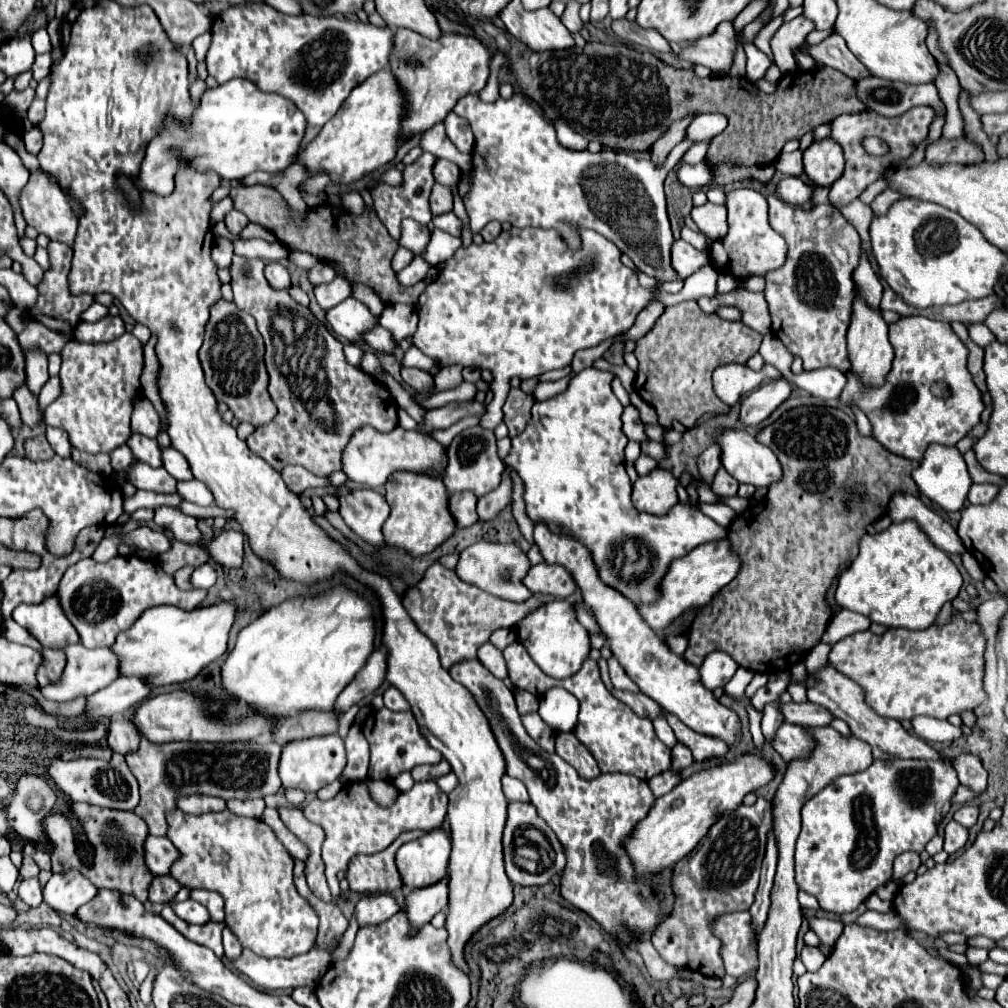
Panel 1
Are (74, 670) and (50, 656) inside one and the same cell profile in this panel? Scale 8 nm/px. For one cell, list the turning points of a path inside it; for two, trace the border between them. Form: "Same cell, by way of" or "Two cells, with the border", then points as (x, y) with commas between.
Two cells, with the border (40, 688), (59, 680), (66, 665), (66, 655), (62, 649)

